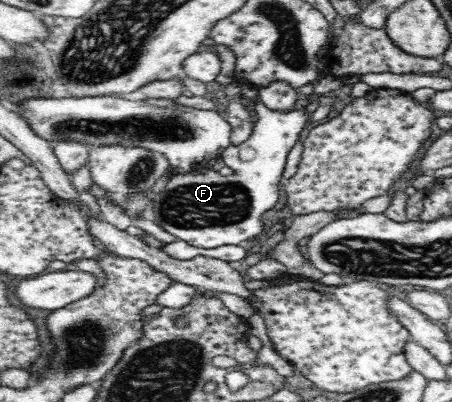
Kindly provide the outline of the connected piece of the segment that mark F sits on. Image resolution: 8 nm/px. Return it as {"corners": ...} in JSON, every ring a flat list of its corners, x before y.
{"corners":[[261,102,254,106,256,116,249,139,225,150,226,163,236,174,223,176,208,167,187,174,177,173,160,192,150,196,148,206,154,213,155,223,177,239,208,250,221,245,239,245,269,228,261,215,277,205,287,153,299,141,312,113,304,107,278,112]]}

